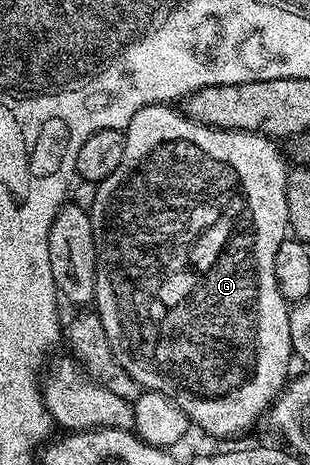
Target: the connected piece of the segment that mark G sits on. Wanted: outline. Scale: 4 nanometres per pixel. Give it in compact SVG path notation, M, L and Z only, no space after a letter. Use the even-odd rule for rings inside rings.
M163 103L143 105L140 111L136 111L124 130L126 142L120 167L116 167L108 179L97 182L96 199L88 211L98 252L93 304L98 318L104 323L104 335L108 335L108 343L112 343L116 361L120 367L124 367L124 371L128 371L128 375L132 375L132 379L136 379L136 383L142 385L143 390L159 393L175 401L187 418L193 424L195 421L204 432L214 437L234 437L237 433L248 432L261 417L263 420L264 414L286 388L291 376L290 361L294 348L288 335L290 310L288 302L276 287L274 274L276 247L287 240L290 223L286 198L288 164L278 150L277 140L265 137L262 133L214 129L186 116L181 108L173 108L176 108L173 104Z

